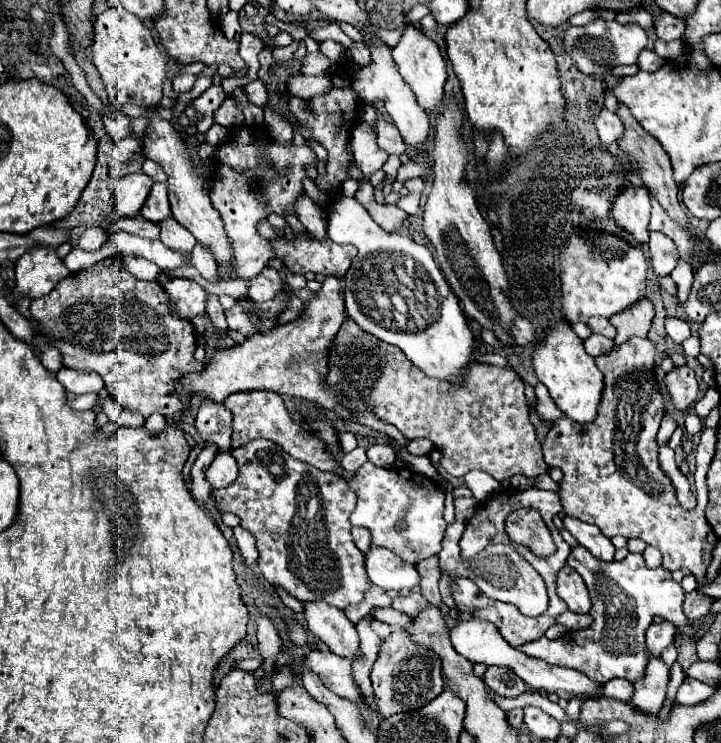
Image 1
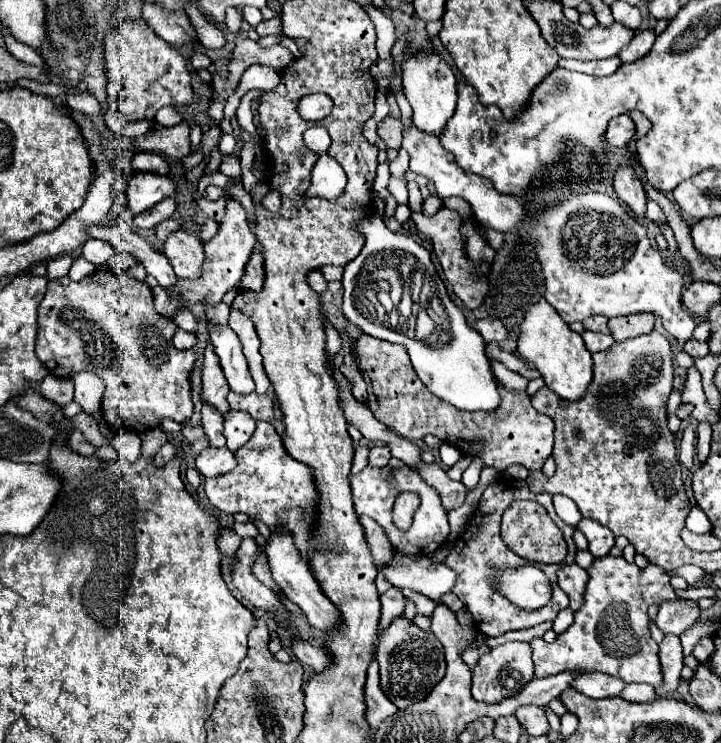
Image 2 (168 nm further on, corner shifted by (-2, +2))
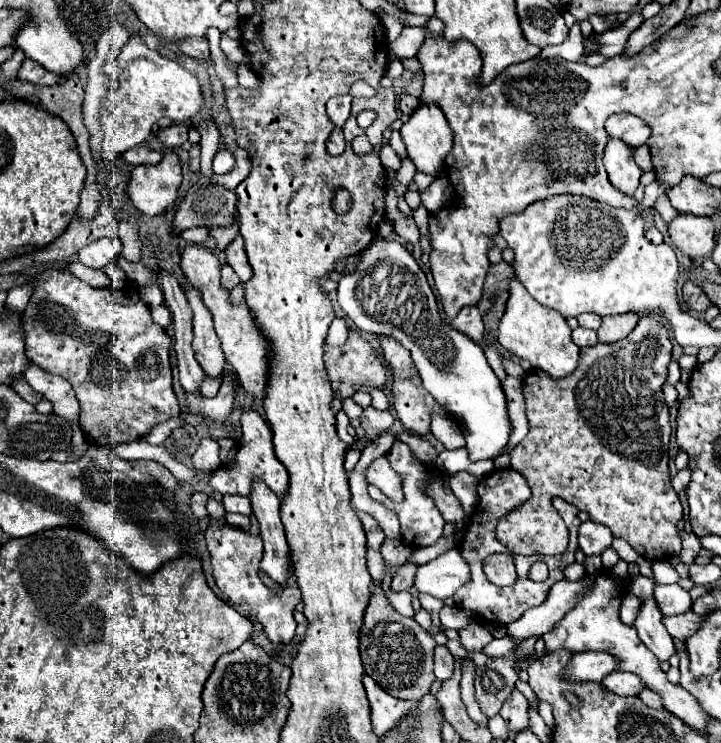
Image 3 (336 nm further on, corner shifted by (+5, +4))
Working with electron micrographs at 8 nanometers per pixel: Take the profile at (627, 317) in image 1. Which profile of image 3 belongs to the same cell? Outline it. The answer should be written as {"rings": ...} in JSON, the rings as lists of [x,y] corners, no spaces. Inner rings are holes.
{"rings":[[[618,314],[602,318],[602,326],[598,328],[598,342],[618,342],[634,330],[638,320],[638,314]]]}

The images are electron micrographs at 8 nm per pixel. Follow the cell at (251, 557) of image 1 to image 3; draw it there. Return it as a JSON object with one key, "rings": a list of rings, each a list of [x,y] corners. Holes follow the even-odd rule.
{"rings":[[[210,498],[210,502],[208,502],[208,514],[210,514],[210,518],[214,518],[214,520],[224,520],[224,516],[226,516],[226,510],[224,510],[224,506],[222,506],[222,502],[220,500],[214,500],[214,498]]]}

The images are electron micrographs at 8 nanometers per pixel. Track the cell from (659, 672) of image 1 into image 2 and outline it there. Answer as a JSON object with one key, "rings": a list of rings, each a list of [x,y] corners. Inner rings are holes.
{"rings":[[[665,634],[665,638],[659,642],[659,658],[661,658],[661,668],[663,668],[663,678],[665,684],[661,690],[657,690],[659,696],[675,692],[679,678],[681,678],[681,668],[683,668],[683,648],[677,636]]]}

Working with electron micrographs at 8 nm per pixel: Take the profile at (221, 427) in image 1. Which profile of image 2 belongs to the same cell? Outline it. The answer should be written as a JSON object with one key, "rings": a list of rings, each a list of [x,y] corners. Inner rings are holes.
{"rings":[[[211,342],[205,348],[205,360],[203,360],[203,398],[209,400],[221,414],[229,412],[227,404],[229,384],[223,376],[219,356],[215,356]]]}

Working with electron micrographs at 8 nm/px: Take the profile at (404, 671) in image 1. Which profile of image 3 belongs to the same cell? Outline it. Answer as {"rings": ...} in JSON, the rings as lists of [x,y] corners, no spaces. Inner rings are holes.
{"rings":[[[376,586],[364,614],[364,626],[360,632],[360,654],[366,674],[394,698],[418,702],[436,680],[432,672],[434,648],[434,638],[424,628],[420,628],[414,618],[400,616],[390,606],[384,590]]]}

